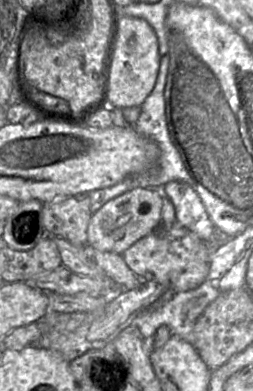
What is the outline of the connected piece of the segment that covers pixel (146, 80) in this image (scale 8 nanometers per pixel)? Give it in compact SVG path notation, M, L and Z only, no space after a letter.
M120 17L116 49L109 77L108 104L111 108L141 106L154 88L160 62L158 38L152 26L142 18Z

